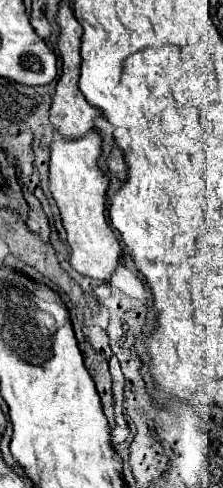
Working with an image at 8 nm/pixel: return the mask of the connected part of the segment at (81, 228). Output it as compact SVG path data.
M88 132L88 136L72 142L66 142L62 138L54 140L50 152L50 192L60 208L62 222L68 234L68 244L72 244L70 266L88 278L110 282L124 254L120 242L114 236L114 230L106 222L104 200L110 180L98 166L100 156L102 146L96 132Z

